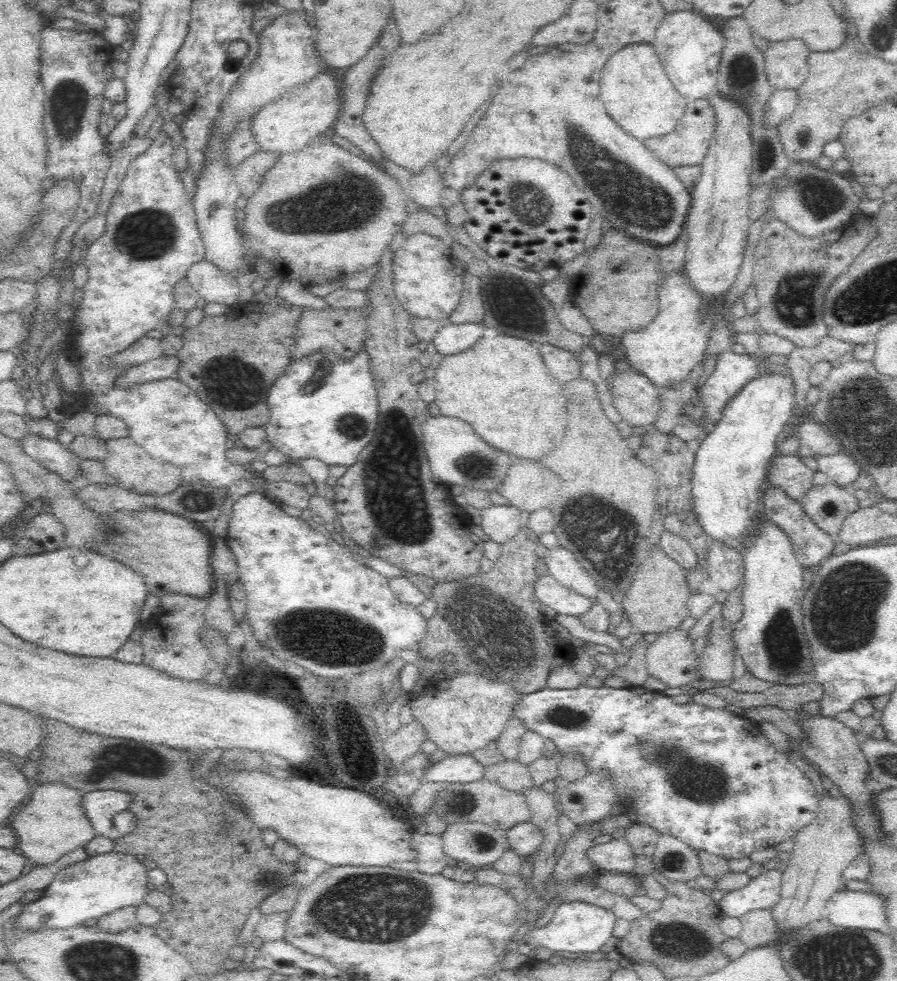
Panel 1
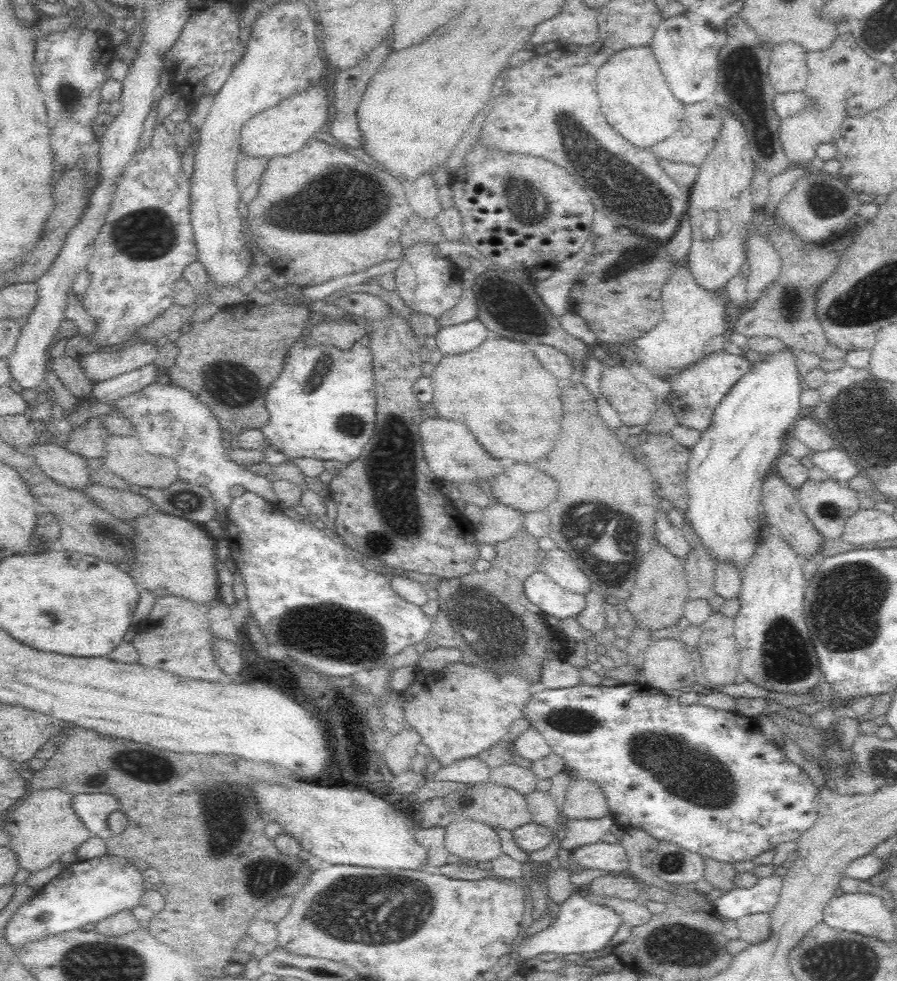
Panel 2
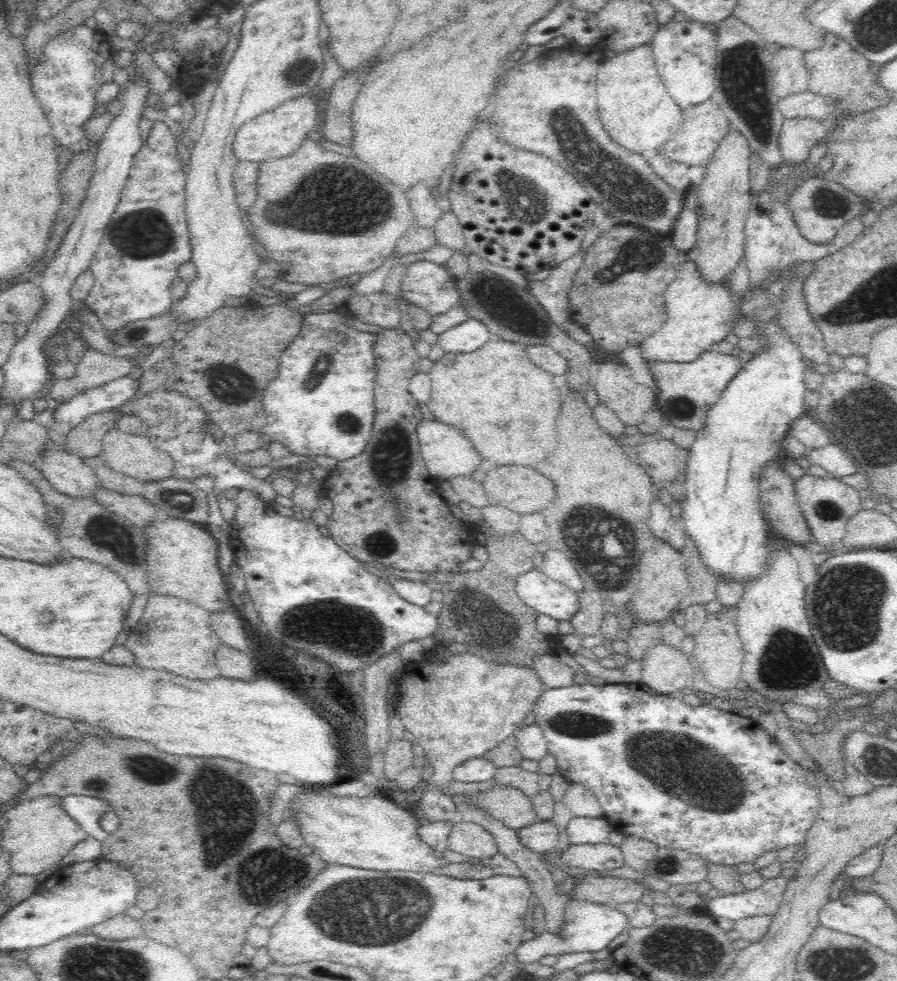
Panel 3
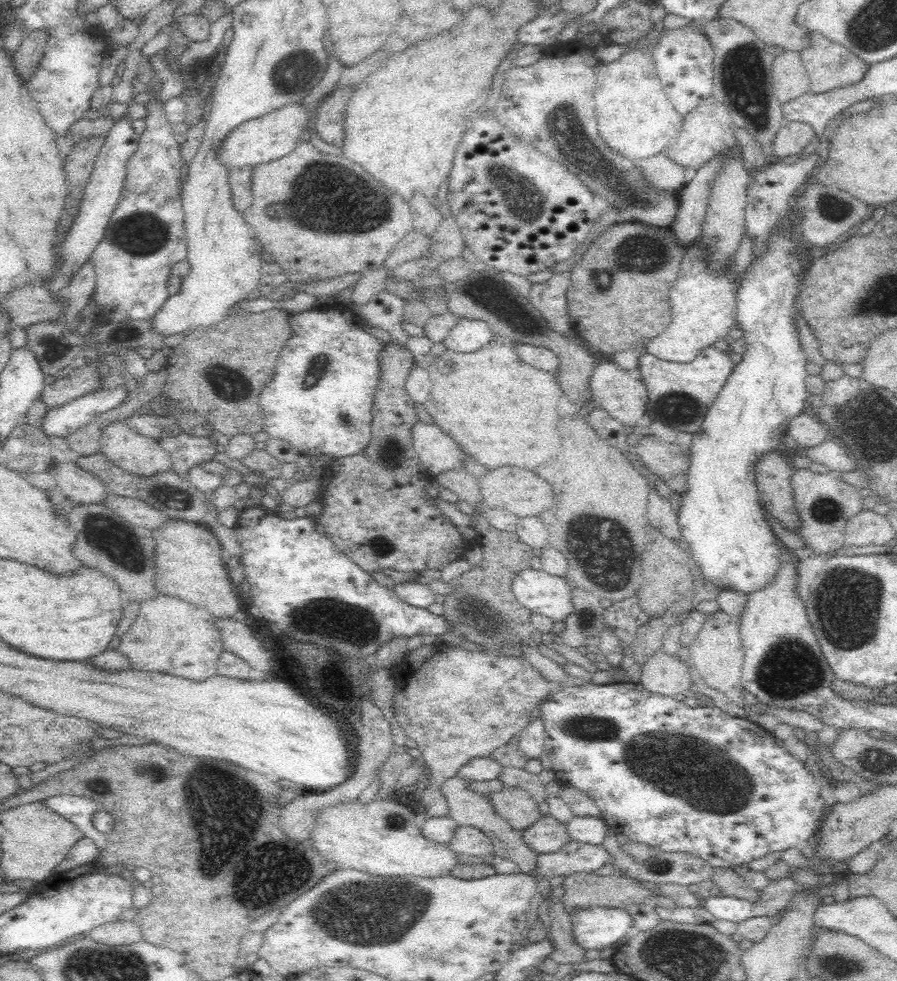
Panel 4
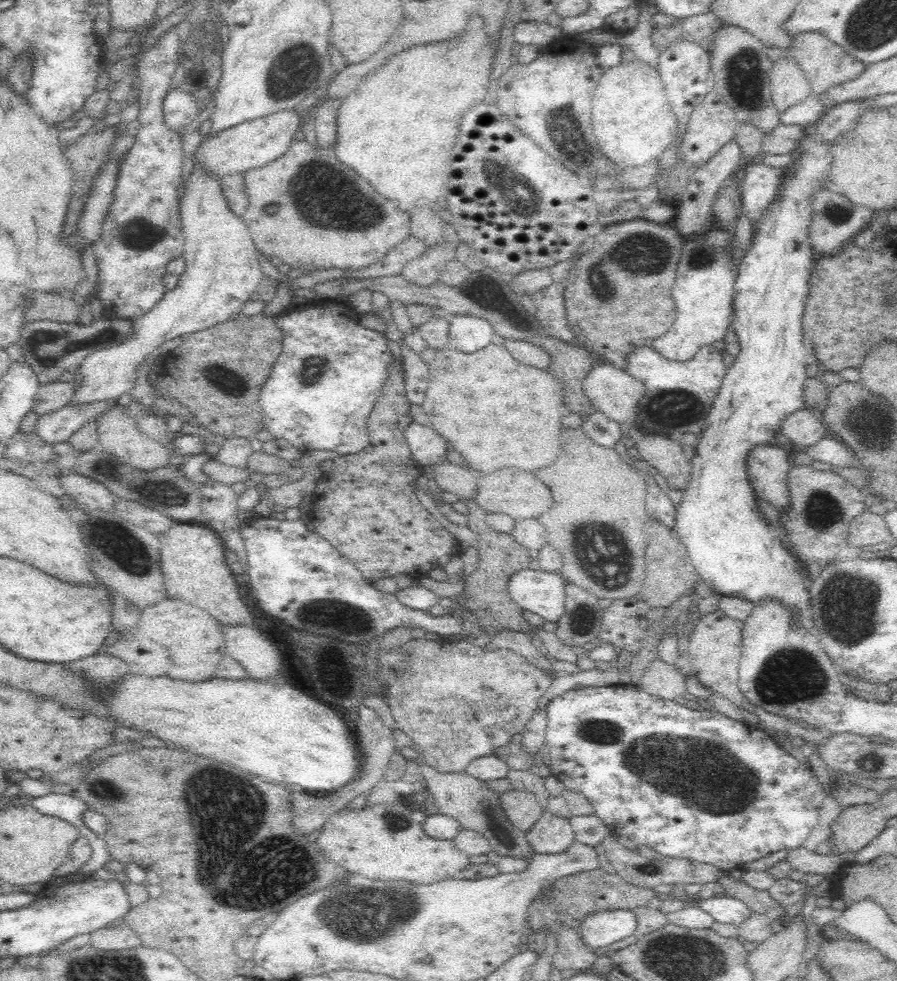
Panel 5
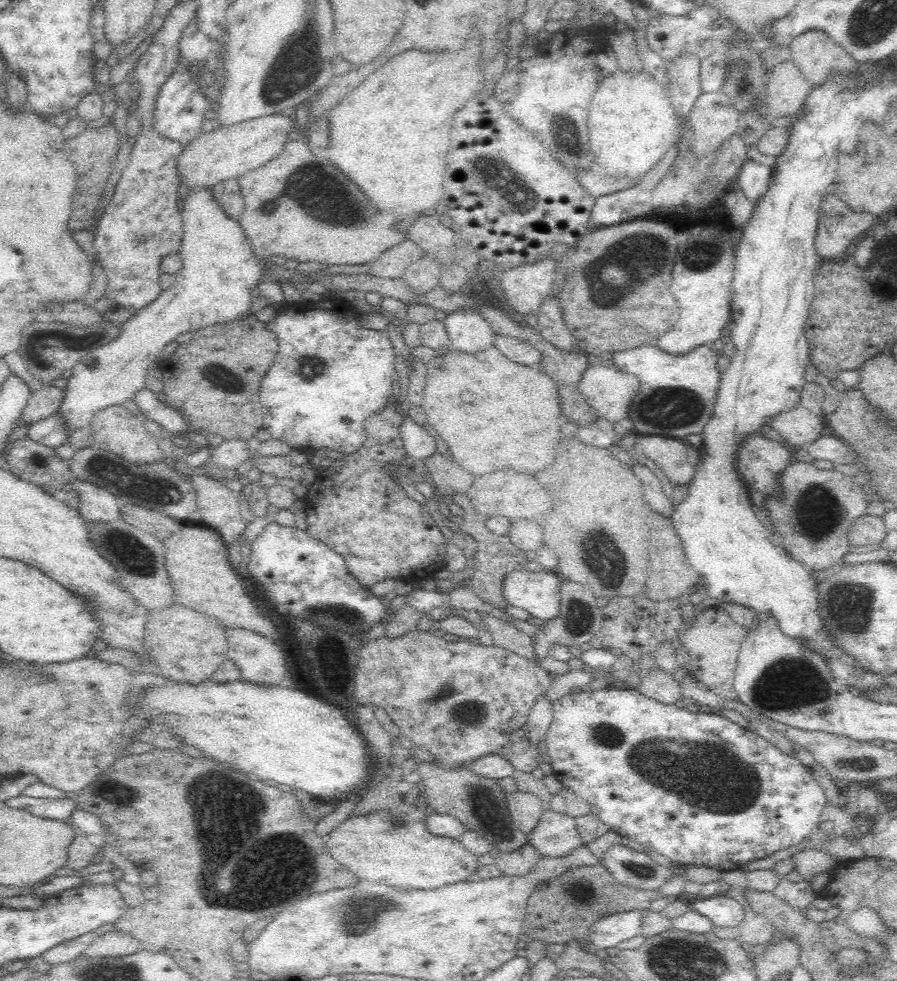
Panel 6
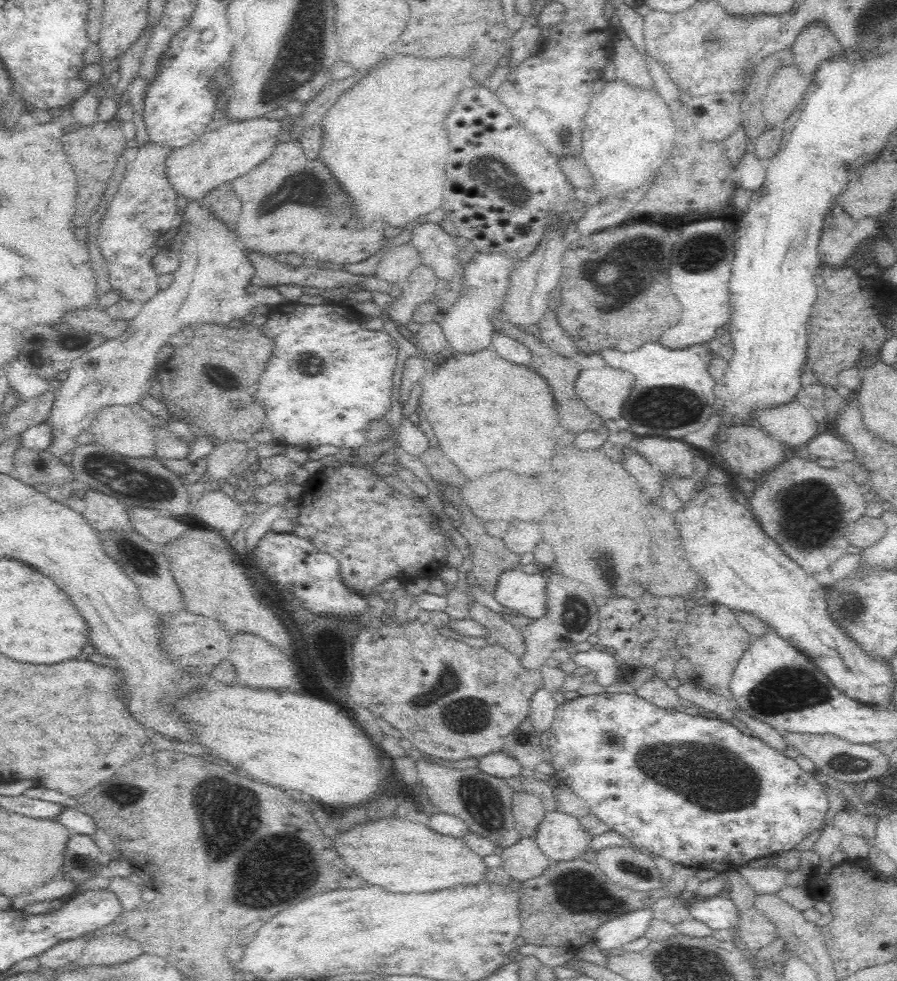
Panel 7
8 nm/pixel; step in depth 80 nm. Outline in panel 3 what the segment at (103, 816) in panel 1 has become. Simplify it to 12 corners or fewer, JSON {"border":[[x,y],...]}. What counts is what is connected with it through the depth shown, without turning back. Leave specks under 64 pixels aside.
{"border":[[74,794],[59,797],[66,815],[89,837],[104,842],[109,833],[98,818],[108,801]]}

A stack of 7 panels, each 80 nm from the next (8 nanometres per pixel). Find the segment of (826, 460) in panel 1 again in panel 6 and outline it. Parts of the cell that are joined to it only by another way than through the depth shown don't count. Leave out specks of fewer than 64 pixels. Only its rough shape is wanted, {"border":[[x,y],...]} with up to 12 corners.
{"border":[[820,436],[802,448],[816,460],[854,464],[839,437]]}

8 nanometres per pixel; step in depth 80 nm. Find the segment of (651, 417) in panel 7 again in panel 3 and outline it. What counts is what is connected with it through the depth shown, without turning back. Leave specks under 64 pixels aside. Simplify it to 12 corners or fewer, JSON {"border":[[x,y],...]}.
{"border":[[710,348],[690,363],[647,362],[654,408],[698,431],[743,364]]}

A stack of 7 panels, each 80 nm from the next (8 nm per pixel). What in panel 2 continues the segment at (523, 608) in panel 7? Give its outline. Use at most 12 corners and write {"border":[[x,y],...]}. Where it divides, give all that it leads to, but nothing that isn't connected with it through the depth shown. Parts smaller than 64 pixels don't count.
{"border":[[541,569],[523,594],[544,614],[575,618],[584,595],[563,590]]}

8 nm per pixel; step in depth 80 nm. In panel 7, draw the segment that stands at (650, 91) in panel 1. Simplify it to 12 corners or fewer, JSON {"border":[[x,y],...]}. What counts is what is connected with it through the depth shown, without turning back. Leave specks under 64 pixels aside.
{"border":[[620,80],[582,126],[586,206],[654,180],[674,149],[666,102]]}

